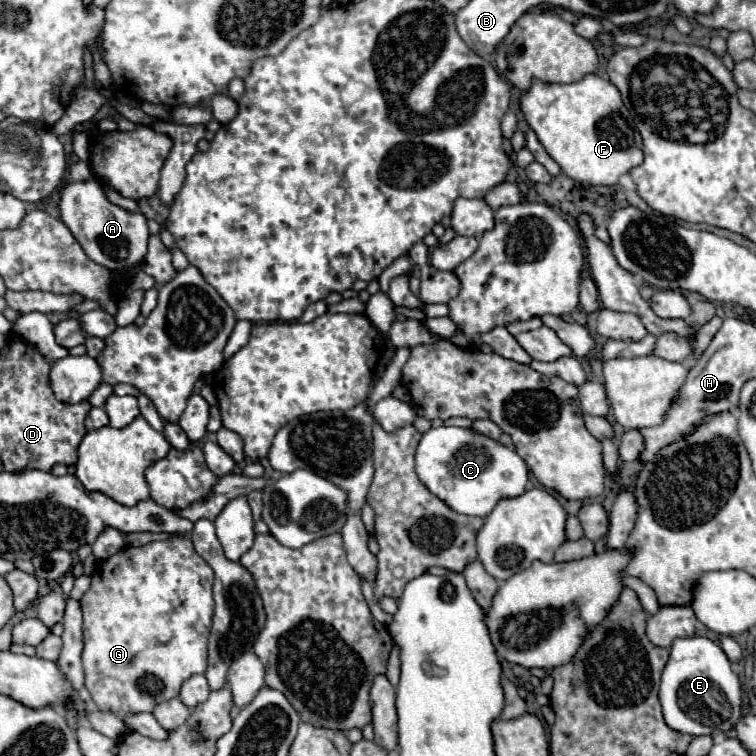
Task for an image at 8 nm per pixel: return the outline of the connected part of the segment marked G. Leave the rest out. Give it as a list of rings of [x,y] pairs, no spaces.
[[[185,536],[155,540],[155,542],[137,546],[137,548],[127,546],[97,566],[97,570],[93,574],[91,588],[81,598],[81,608],[83,608],[83,654],[81,654],[81,660],[83,660],[83,668],[85,668],[85,686],[91,692],[93,702],[99,710],[111,710],[119,716],[135,714],[135,712],[153,712],[153,708],[157,704],[179,696],[179,688],[187,678],[191,678],[193,674],[205,672],[205,668],[207,668],[207,638],[209,638],[211,618],[213,618],[213,608],[215,608],[211,586],[213,586],[211,566],[195,552],[191,540]]]

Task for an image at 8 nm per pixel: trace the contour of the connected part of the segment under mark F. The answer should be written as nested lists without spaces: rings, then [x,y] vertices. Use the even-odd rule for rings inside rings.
[[[587,74],[573,84],[533,80],[531,88],[521,96],[521,112],[547,154],[569,178],[581,184],[611,186],[621,174],[629,172],[631,166],[643,162],[641,134],[635,130],[635,122],[619,90],[597,74]]]

